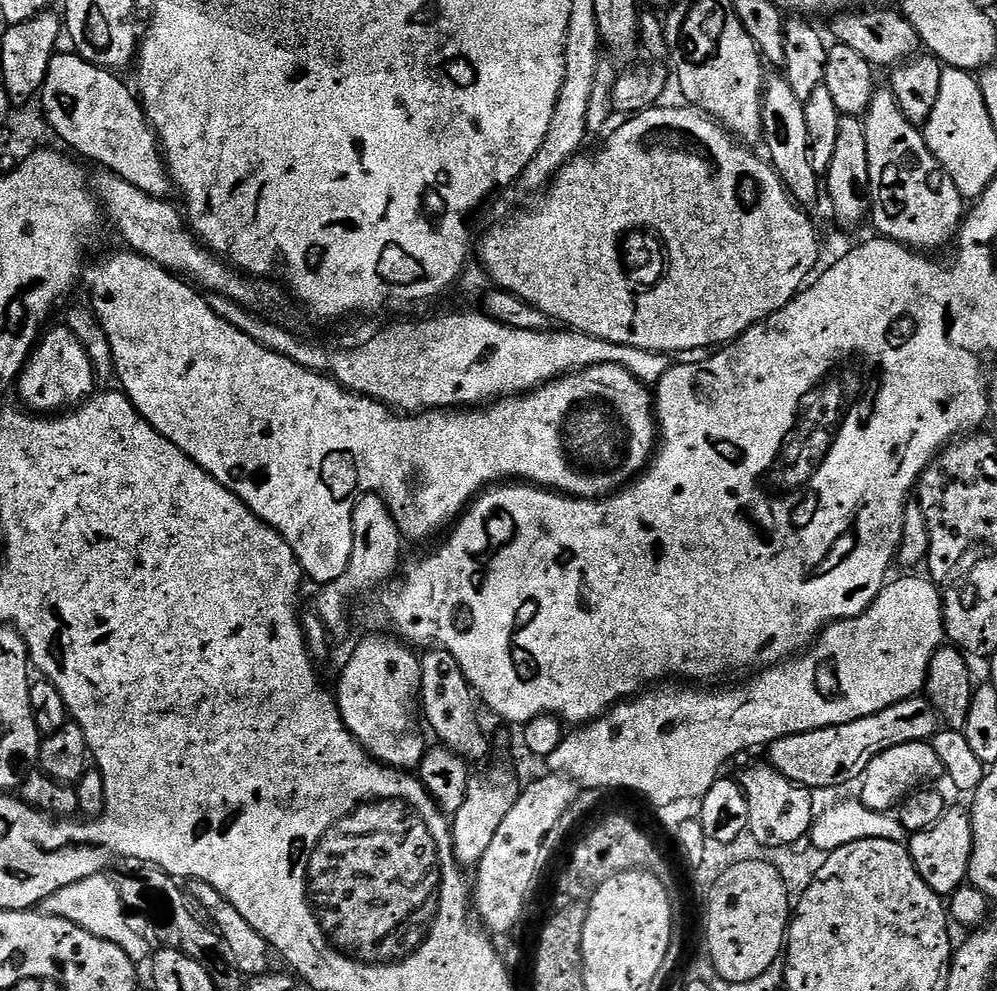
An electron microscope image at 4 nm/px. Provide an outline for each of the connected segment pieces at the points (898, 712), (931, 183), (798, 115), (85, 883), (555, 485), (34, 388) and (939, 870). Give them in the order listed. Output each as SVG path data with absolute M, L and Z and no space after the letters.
M923 695L911 696L902 702L894 702L894 706L886 706L886 710L878 710L878 714L870 714L866 718L858 718L854 722L846 722L838 726L826 726L809 732L799 732L789 736L777 736L768 748L767 763L774 766L780 774L786 774L790 782L801 784L803 788L838 788L844 784L859 781L864 775L866 766L882 754L882 750L891 750L894 746L906 746L906 742L928 742L941 731L942 717L931 701Z
M880 86L875 89L868 111L863 114L862 119L866 130L866 158L870 158L870 224L872 220L883 239L896 240L899 244L925 254L931 253L931 248L951 245L966 215L964 195L958 190L958 186L954 186L954 178L946 174L938 158L934 158L934 154L928 149L923 131L910 123L906 114L902 114L898 98L894 98L891 87Z
M769 75L764 81L764 97L762 98L762 137L763 147L768 147L766 151L767 159L773 168L782 178L782 182L786 186L786 190L791 194L792 199L801 206L809 206L816 199L822 196L822 180L814 170L812 165L812 151L808 145L808 135L806 134L806 114L804 113L804 101L799 100L794 94L794 90L790 90L790 82L786 82L783 75Z
M104 872L91 875L90 878L84 878L82 882L63 887L43 901L40 905L41 911L51 916L66 918L67 921L82 926L95 937L104 938L106 941L122 946L122 950L126 950L131 960L143 962L145 959L144 961L147 961L150 956L148 946L152 944L151 939L147 935L144 937L136 932L129 924L126 918L128 910L124 907L121 895L118 894L115 881L107 876L108 874Z
M131 250L123 251L116 252L97 264L89 263L82 276L83 283L88 283L88 288L92 291L90 307L96 314L96 321L108 335L112 367L115 379L120 379L119 387L128 401L136 407L138 414L146 418L146 422L150 422L150 426L154 426L158 434L174 442L178 450L182 450L202 470L209 472L222 486L226 486L226 490L234 493L258 519L282 534L290 550L294 550L294 558L298 558L305 577L309 581L313 580L316 586L329 584L346 574L352 549L352 505L365 494L375 494L386 502L401 537L428 540L431 536L439 537L471 505L475 497L497 482L527 482L533 486L555 490L565 496L576 496L580 500L599 500L620 491L625 484L635 480L648 467L658 447L653 393L649 385L643 384L641 380L634 378L634 374L630 374L630 370L617 364L581 368L567 376L550 380L530 392L505 396L475 410L425 410L419 414L401 414L381 401L348 391L327 374L306 370L298 366L298 362L290 362L290 358L282 358L282 354L274 354L266 350L266 346L258 346L258 342L254 342L250 334L242 334L242 330L230 326L230 322L214 314L207 299L191 283L185 282L179 275L167 272L165 268L159 268L153 260L137 256Z
M66 326L51 328L37 340L18 381L19 403L33 414L60 414L78 408L97 391L98 377L82 342Z
M945 807L942 818L938 818L934 826L921 832L913 832L907 837L906 847L918 874L922 874L922 882L926 882L926 886L930 886L930 890L934 890L934 894L938 894L941 898L953 896L958 889L965 887L972 857L972 818L969 809Z

